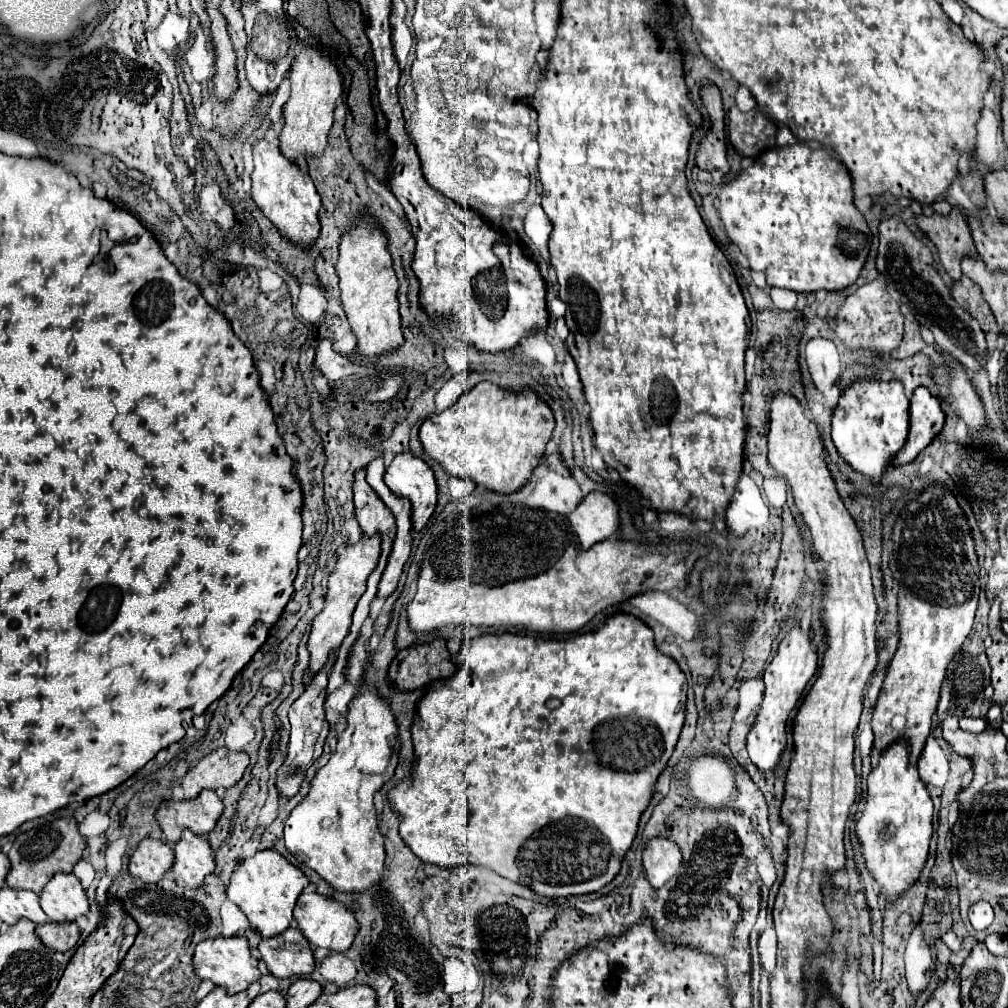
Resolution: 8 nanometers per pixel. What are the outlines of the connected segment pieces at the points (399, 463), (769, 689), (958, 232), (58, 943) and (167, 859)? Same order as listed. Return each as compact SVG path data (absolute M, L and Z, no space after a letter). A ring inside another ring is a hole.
M404 451L394 457L386 469L384 481L396 495L408 497L412 501L414 529L424 529L438 503L438 487L430 465L410 451Z
M794 625L788 635L782 639L778 645L778 653L770 661L770 665L764 671L764 697L760 711L756 715L756 721L746 737L748 743L748 753L752 763L760 771L772 771L786 749L786 723L788 723L788 713L796 707L798 699L802 697L806 685L814 677L818 669L818 655L816 649L812 647L812 637L800 629L800 625Z
M954 207L948 217L942 217L938 213L920 215L916 223L928 235L928 239L936 245L940 263L946 269L946 273L952 277L952 281L960 281L962 277L960 261L964 257L978 255L970 237L966 215L960 213L958 207Z
M44 923L36 927L40 941L52 951L68 951L80 939L80 929L76 923Z
M144 839L130 857L130 875L140 877L144 883L156 883L166 871L172 869L174 851L160 839Z

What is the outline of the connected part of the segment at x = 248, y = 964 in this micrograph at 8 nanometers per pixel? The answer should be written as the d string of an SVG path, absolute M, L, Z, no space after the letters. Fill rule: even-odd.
M214 937L196 945L194 969L200 979L210 979L214 985L226 987L230 995L248 989L252 981L260 977L258 959L252 955L246 937Z

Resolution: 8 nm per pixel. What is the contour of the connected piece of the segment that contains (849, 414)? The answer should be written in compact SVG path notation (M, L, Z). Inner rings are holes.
M856 379L850 383L838 399L838 405L832 413L832 441L838 449L838 453L850 463L852 469L880 479L882 473L886 471L888 461L902 449L908 437L908 397L904 395L904 385L896 379L892 381L876 381L876 379Z

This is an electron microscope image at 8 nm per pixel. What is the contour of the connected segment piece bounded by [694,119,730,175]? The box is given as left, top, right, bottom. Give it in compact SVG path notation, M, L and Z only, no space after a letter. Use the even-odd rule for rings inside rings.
M710 119L708 135L702 139L698 147L694 171L724 171L724 175L730 171L726 159L726 137L724 139L718 137L718 133L712 129L712 119Z

